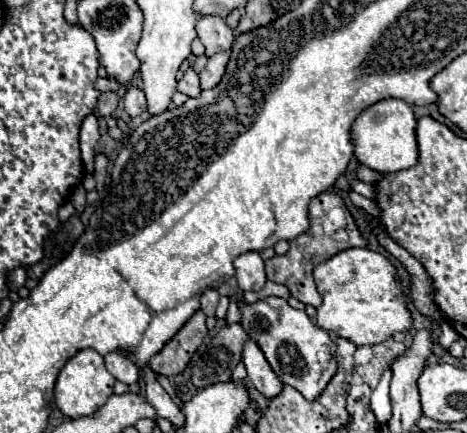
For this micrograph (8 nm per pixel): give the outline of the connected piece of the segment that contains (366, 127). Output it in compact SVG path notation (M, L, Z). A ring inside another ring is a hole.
M387 98L367 108L353 124L355 158L377 172L399 172L417 164L417 136L415 136L415 114L413 108L397 98Z

